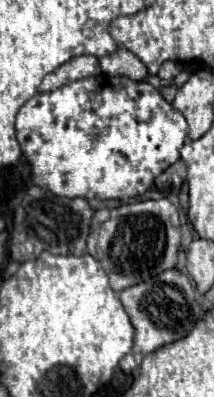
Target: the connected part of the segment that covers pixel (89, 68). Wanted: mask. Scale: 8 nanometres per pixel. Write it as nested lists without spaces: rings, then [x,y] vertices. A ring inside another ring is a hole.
[[[76,56],[72,60],[68,60],[66,64],[62,64],[60,68],[56,68],[54,72],[50,72],[42,84],[40,84],[40,92],[52,92],[68,82],[80,80],[80,78],[88,78],[88,76],[96,76],[100,74],[100,64],[96,56]]]

